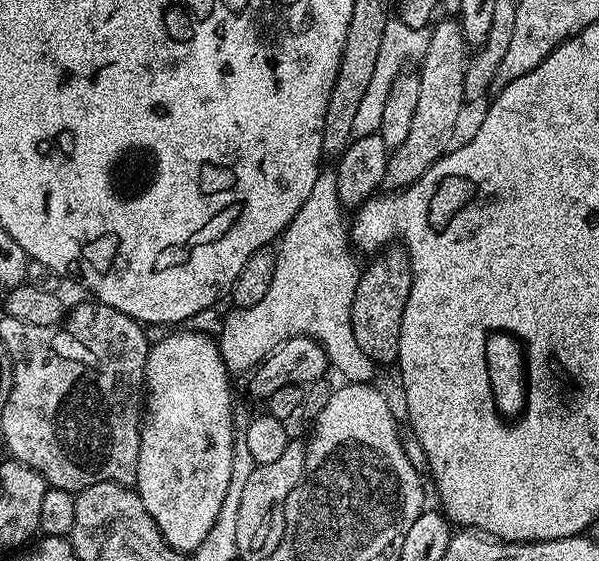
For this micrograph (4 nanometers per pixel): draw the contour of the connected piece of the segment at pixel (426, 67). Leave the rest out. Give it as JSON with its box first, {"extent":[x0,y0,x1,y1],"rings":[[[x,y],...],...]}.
{"extent":[383,21,470,192],"rings":[[[459,21],[436,24],[431,27],[430,44],[426,44],[424,57],[418,62],[418,109],[414,112],[414,121],[410,123],[410,133],[388,156],[383,184],[383,189],[388,192],[405,190],[418,181],[443,154],[448,153],[453,145],[456,125],[460,122],[460,113],[466,107],[464,70],[468,66],[470,47],[464,40]]]}

